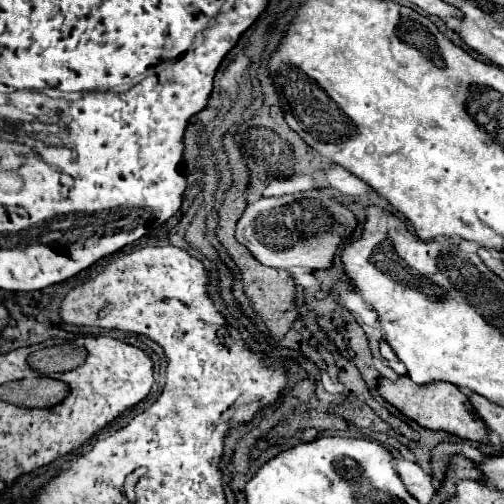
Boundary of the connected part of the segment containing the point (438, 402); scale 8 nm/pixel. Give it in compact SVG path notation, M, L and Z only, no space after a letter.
M401 376L399 380L381 378L379 394L389 404L393 404L399 412L403 412L407 418L415 420L423 428L429 428L429 430L435 430L435 432L447 432L447 434L453 434L453 436L463 438L463 440L489 444L489 434L491 434L489 428L485 426L481 416L475 412L469 398L453 384L441 384L439 382L439 384L419 386L419 384L411 382L411 378L407 378L407 376Z

